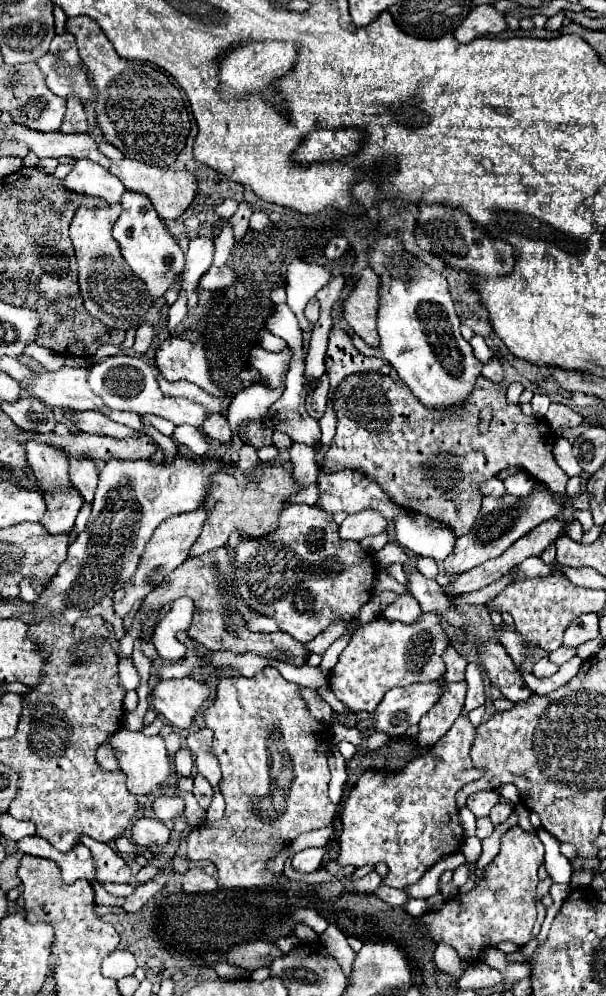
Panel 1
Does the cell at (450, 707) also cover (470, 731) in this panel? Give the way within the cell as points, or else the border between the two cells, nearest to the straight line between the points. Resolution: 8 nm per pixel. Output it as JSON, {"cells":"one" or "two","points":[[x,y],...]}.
{"cells":"two","points":[[429,748],[436,745],[436,742],[450,730],[453,723],[464,714]]}

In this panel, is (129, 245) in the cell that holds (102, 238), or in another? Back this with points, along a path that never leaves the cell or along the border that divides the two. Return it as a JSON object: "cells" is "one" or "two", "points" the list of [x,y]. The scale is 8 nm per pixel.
{"cells":"two","points":[[120,203],[122,205],[122,213],[113,225],[112,234],[119,244],[121,255],[127,262],[128,268],[132,270],[136,278],[144,282]]}

